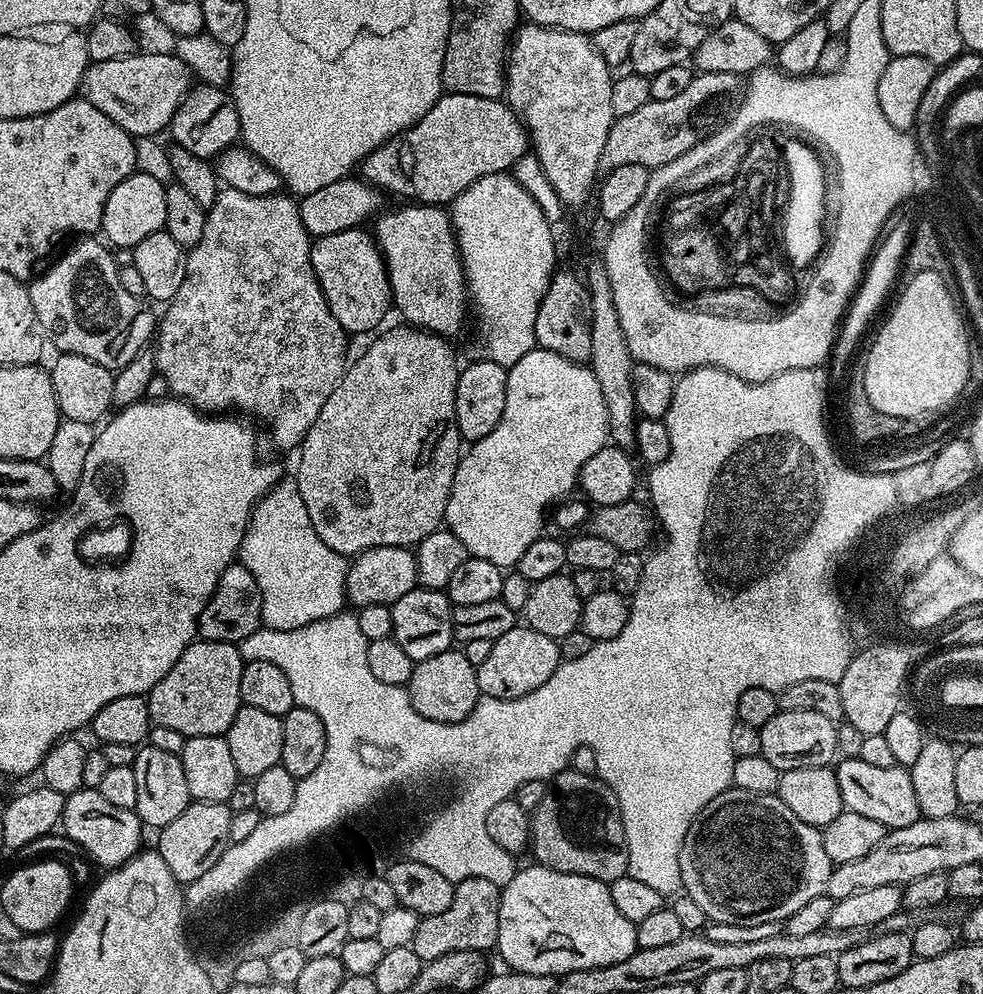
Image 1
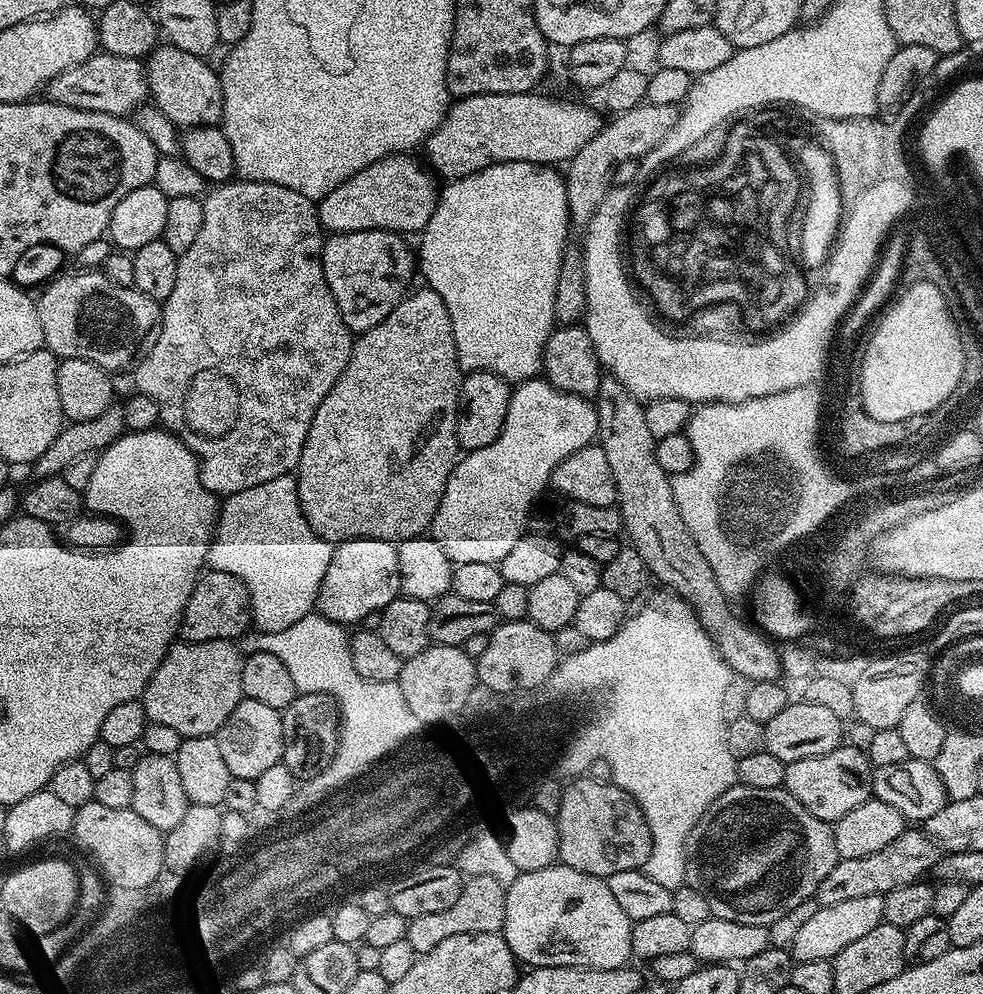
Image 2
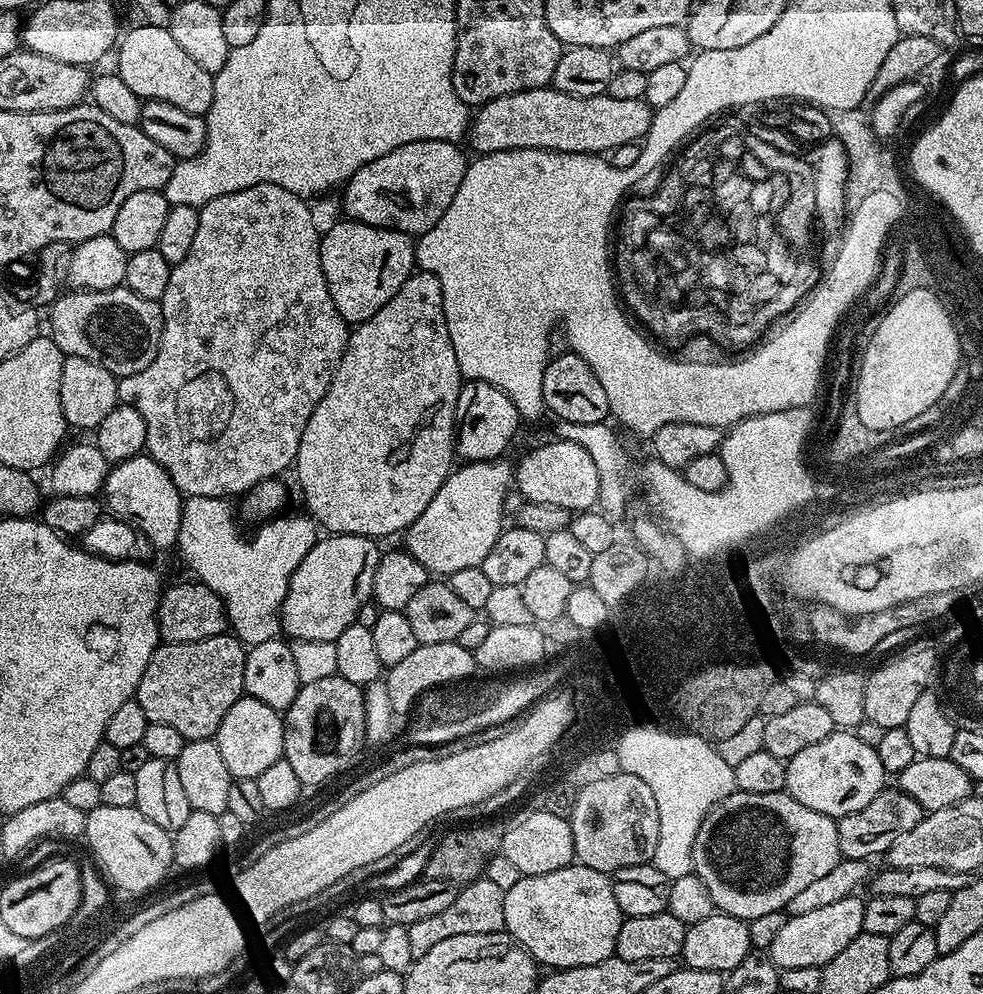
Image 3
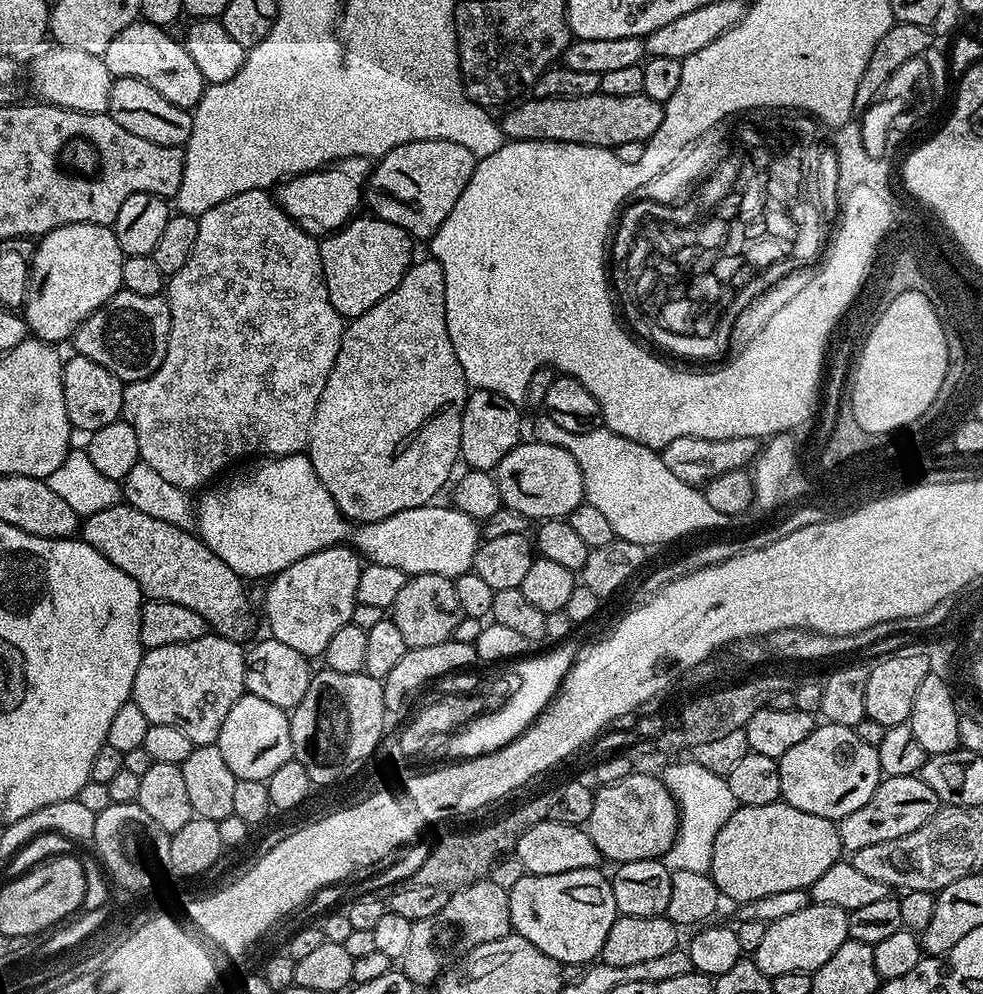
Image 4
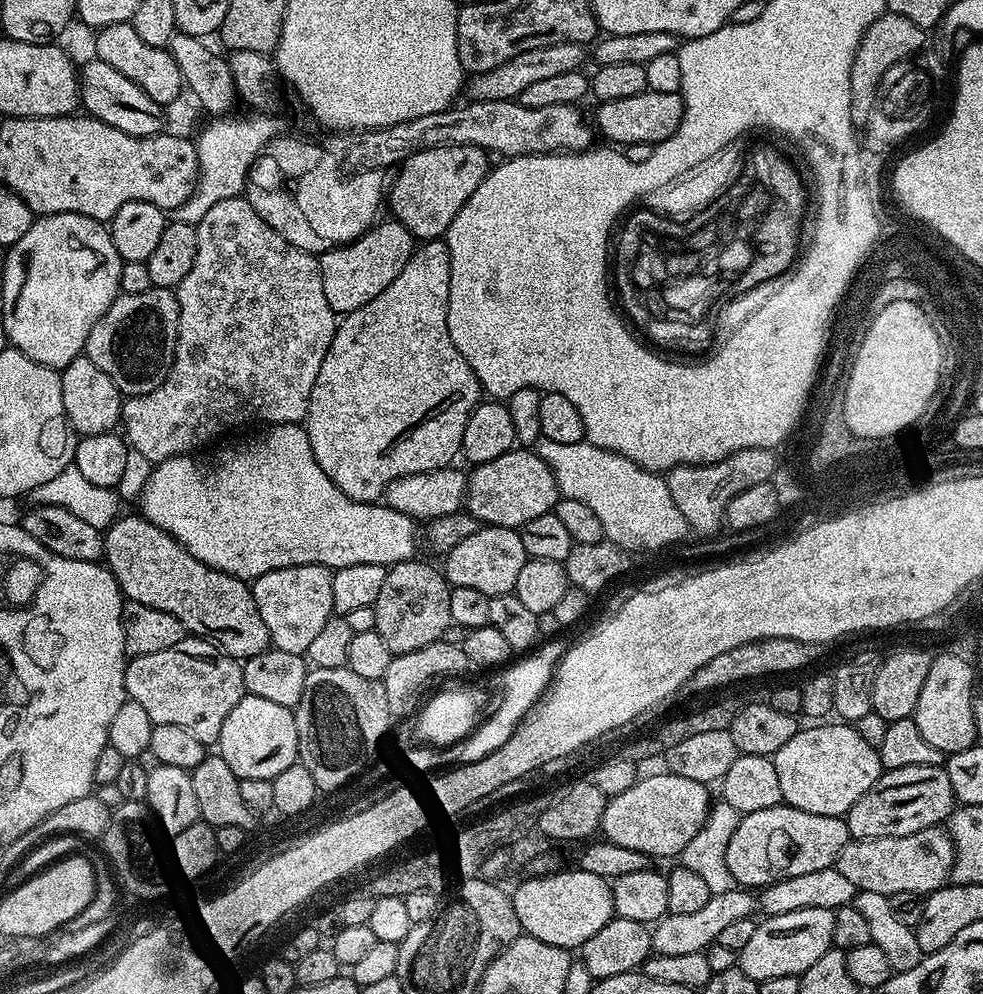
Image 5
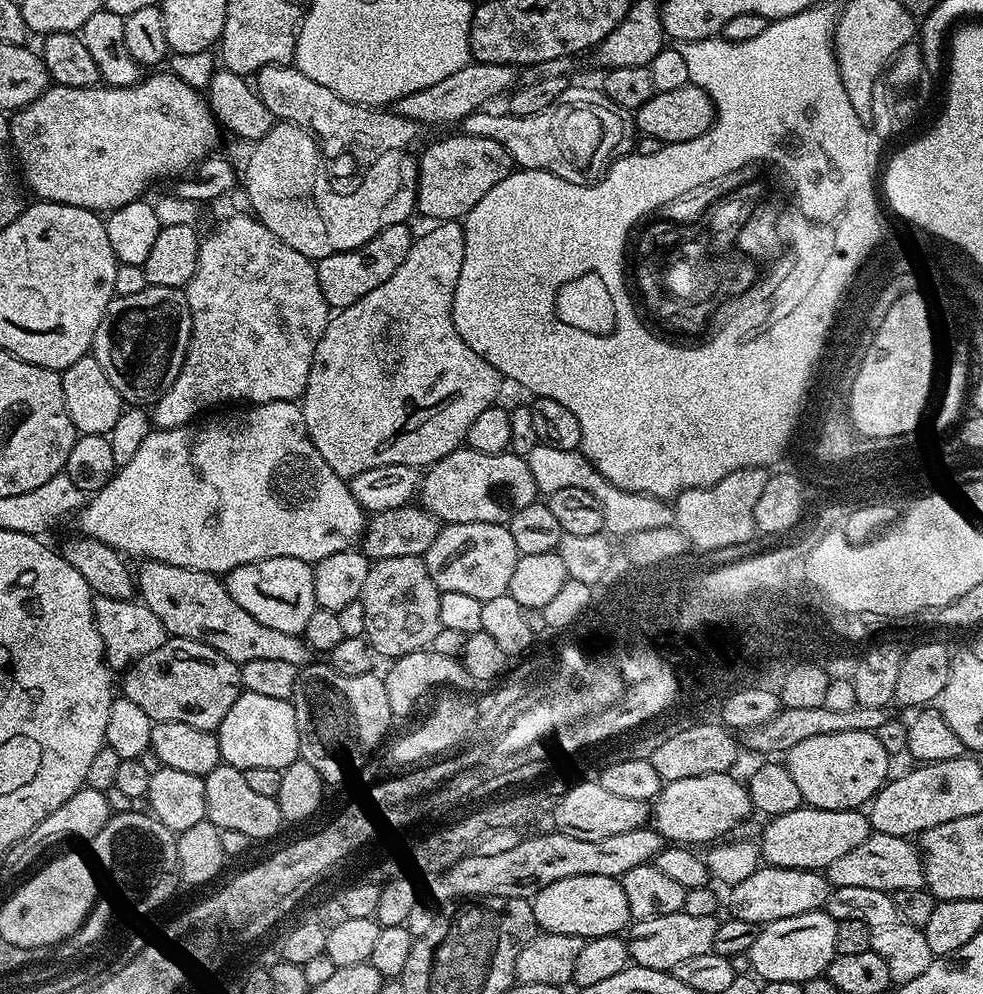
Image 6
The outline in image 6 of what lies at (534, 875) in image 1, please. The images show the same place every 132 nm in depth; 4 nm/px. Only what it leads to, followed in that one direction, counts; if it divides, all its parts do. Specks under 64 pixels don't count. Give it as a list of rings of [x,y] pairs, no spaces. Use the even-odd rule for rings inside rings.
[[[578,874],[553,882],[530,900],[537,929],[571,936],[615,936],[629,927],[628,903],[619,879]]]

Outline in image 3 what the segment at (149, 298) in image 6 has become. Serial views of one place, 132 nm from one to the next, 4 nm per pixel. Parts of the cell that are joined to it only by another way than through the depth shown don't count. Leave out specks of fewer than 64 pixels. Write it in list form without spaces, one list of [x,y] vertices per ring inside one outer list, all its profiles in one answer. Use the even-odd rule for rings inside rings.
[[[127,286],[94,292],[68,290],[50,305],[52,311],[52,341],[65,356],[86,358],[86,362],[101,364],[119,378],[138,374],[154,362],[162,338],[162,310],[159,303],[139,297]]]

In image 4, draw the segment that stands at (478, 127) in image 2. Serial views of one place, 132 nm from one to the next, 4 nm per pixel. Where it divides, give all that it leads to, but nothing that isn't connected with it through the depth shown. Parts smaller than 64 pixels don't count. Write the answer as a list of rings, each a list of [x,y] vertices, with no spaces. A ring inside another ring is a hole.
[[[597,94],[582,98],[528,98],[521,108],[509,107],[504,120],[499,121],[500,129],[508,140],[553,140],[567,144],[593,144],[599,148],[616,149],[620,144],[620,98]]]

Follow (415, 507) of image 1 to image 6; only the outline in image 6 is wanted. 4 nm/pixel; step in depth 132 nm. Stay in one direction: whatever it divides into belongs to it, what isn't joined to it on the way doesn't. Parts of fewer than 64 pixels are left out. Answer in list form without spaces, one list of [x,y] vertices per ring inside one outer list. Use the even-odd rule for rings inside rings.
[[[445,220],[432,226],[425,236],[417,235],[413,239],[410,250],[406,254],[406,258],[402,262],[402,266],[398,266],[398,270],[394,270],[394,274],[390,274],[390,278],[380,288],[370,290],[370,294],[363,296],[358,302],[354,302],[348,308],[339,309],[329,319],[328,324],[324,327],[324,332],[320,335],[320,341],[318,346],[314,350],[314,358],[312,359],[312,365],[310,366],[310,374],[308,375],[308,381],[306,382],[306,390],[302,397],[302,407],[304,410],[304,417],[306,418],[306,430],[308,431],[308,437],[312,440],[312,447],[315,452],[320,455],[320,458],[324,460],[330,466],[330,470],[334,470],[340,476],[345,478],[351,478],[354,475],[362,474],[366,470],[374,470],[375,467],[386,467],[391,464],[401,464],[404,467],[412,468],[415,470],[424,470],[429,466],[437,464],[442,458],[446,458],[446,454],[450,454],[455,448],[461,447],[465,443],[468,431],[470,430],[470,422],[474,422],[474,418],[478,418],[478,414],[482,414],[482,410],[493,407],[494,401],[492,400],[496,396],[496,391],[499,390],[500,384],[502,385],[502,377],[499,372],[494,370],[494,366],[490,366],[484,359],[478,354],[474,354],[474,350],[470,350],[470,346],[466,346],[464,339],[458,334],[458,330],[454,326],[452,321],[452,295],[454,290],[458,286],[458,274],[462,274],[462,258],[464,257],[464,229],[457,221]]]

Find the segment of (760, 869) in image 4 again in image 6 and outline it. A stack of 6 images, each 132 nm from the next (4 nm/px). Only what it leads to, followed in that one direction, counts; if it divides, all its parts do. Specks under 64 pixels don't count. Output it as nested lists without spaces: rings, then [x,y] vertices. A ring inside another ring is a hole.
[[[801,806],[790,814],[771,817],[760,836],[760,852],[763,863],[774,868],[811,868],[827,870],[830,862],[842,858],[842,854],[862,846],[870,834],[868,818],[863,811],[822,810]]]

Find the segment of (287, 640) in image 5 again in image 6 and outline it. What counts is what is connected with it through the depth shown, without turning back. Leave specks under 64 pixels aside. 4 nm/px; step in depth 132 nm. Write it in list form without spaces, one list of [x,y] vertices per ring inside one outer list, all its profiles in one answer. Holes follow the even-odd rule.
[[[270,558],[238,566],[223,577],[223,582],[230,598],[234,598],[250,618],[262,622],[262,626],[270,626],[270,630],[300,636],[306,630],[306,622],[310,622],[310,614],[317,609],[312,569],[313,565],[307,560]]]

